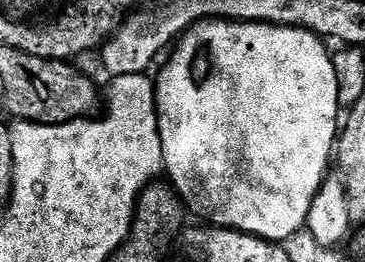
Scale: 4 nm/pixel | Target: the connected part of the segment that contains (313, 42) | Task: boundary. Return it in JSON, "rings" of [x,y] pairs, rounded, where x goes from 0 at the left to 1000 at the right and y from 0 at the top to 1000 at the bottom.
{"rings":[[[553,76],[518,103],[493,145],[482,149],[479,172],[460,210],[460,221],[466,218],[463,240],[444,260],[441,286],[427,286],[425,298],[425,324],[430,332],[430,469],[436,473],[436,519],[441,523],[441,561],[447,565],[447,611],[452,615],[447,637],[449,660],[455,668],[463,660],[466,683],[460,679],[460,691],[468,698],[485,752],[496,760],[504,798],[515,813],[521,802],[540,828],[540,840],[584,870],[658,878],[663,893],[693,893],[704,908],[723,908],[732,924],[756,924],[762,931],[784,927],[803,889],[819,885],[838,859],[844,802],[852,794],[855,767],[863,763],[866,740],[896,683],[890,645],[907,634],[907,607],[918,588],[918,546],[929,523],[929,450],[923,466],[929,336],[921,328],[918,260],[912,256],[907,191],[899,191],[890,176],[899,172],[882,149],[871,145],[868,134],[855,130],[847,115],[827,115],[819,99],[751,99],[732,84],[655,84],[647,76]]]}

